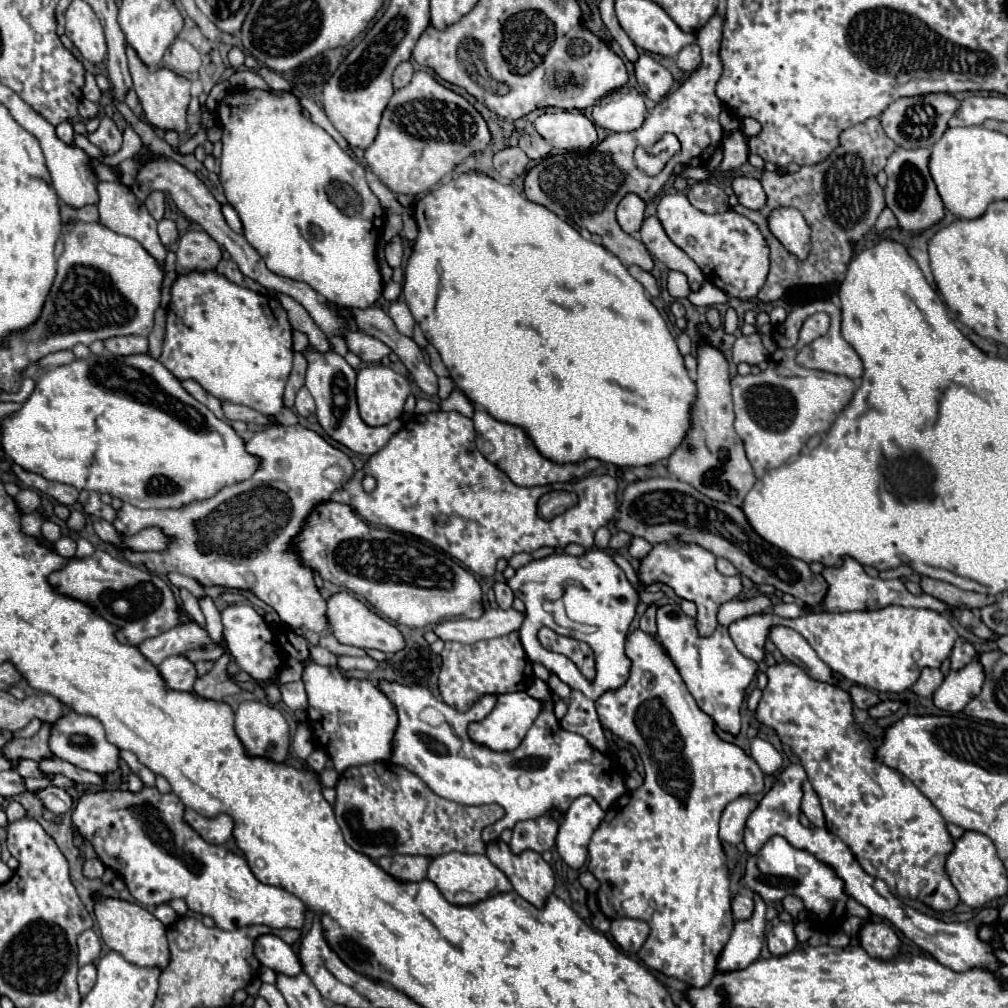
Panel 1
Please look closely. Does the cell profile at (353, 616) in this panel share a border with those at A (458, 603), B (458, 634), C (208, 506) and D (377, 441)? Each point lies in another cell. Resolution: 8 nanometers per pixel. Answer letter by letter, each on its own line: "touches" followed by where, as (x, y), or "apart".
A: touches (388, 619)
B: apart
C: touches (327, 615)
D: apart

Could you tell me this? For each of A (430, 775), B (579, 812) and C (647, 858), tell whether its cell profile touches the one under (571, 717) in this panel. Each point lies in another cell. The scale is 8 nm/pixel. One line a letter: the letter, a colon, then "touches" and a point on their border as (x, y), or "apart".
A: touches (582, 736)
B: apart
C: touches (598, 716)

